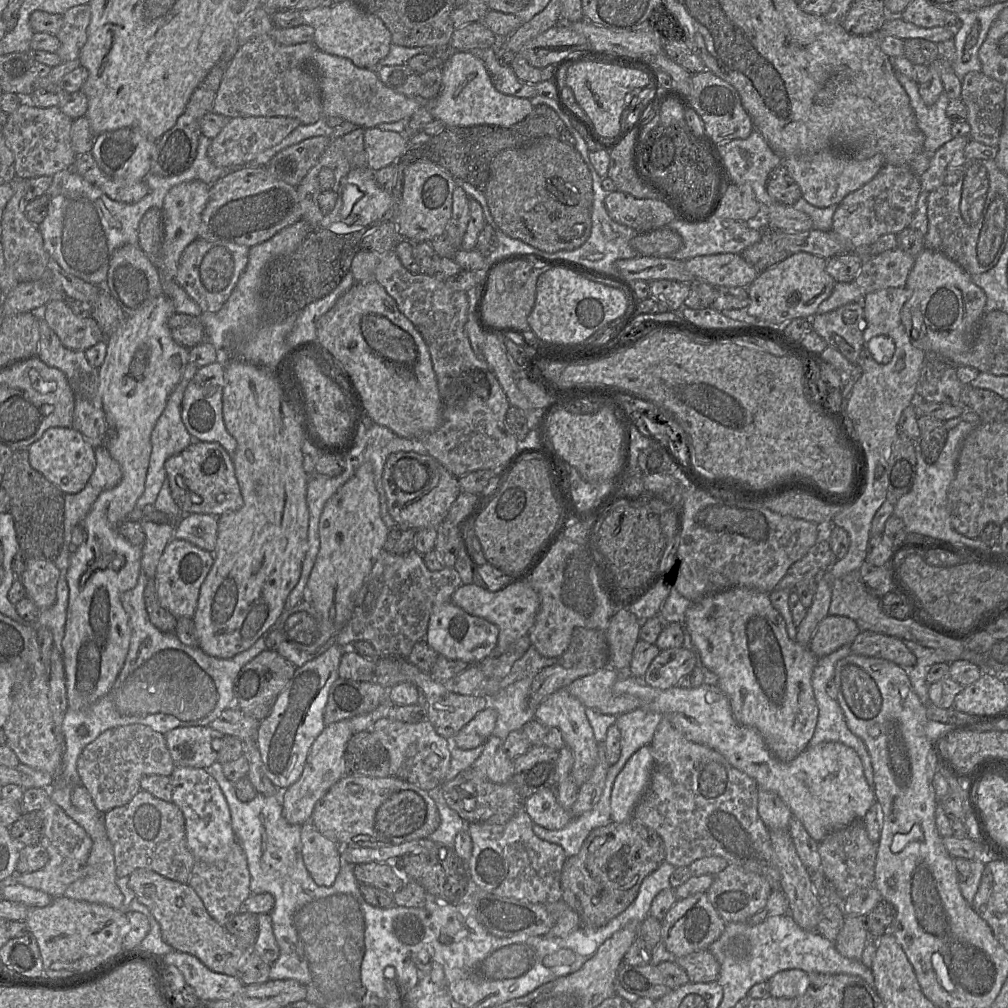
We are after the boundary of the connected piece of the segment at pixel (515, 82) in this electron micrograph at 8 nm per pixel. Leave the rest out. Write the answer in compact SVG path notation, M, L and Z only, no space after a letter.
M493 48L469 51L484 64L493 86L499 92L519 98L532 99L537 95L534 84L528 84L517 78L510 66L501 65Z

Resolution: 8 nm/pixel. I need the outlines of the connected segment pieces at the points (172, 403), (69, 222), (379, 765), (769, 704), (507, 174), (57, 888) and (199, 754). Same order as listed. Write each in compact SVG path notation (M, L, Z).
M192 363L187 364L180 382L171 392L166 407L153 428L151 434L152 451L145 480L145 489L141 497L137 500L135 506L140 510L143 510L147 505L154 505L161 487L167 478L167 473L165 470L166 460L182 452L194 441L182 421L182 401L184 392L198 369L199 368Z
M324 117L313 124L301 124L281 142L266 149L245 166L232 167L219 167L211 161L207 151L212 140L202 134L192 165L183 173L171 177L161 177L149 172L145 177L149 193L135 204L125 204L110 199L72 168L59 171L52 176L52 183L46 192L49 199L47 216L38 225L43 237L44 248L65 272L86 283L99 287L104 286L109 261L114 252L127 244L139 245L138 230L143 215L152 208L162 210L164 198L172 187L194 180L213 185L222 177L242 168L266 166L270 159L284 148L315 136L331 137L333 132L334 129L327 125Z
M371 730L352 735L344 753L347 775L385 778L390 776L389 768L388 751Z
M734 587L709 594L692 602L685 612L684 630L690 634L693 652L698 651L702 664L717 675L717 686L728 697L735 720L757 729L770 751L779 761L789 763L802 753L814 735L818 706L811 683L819 658L788 636L781 614L773 607L769 593Z
M543 137L528 144L527 146L516 149L507 149L500 152L492 161L489 181L483 191L491 216L493 217L496 225L503 233L511 238L521 240L524 243L547 253L577 249L589 238L592 225L591 214L594 199L592 176L581 154L576 150L576 148L563 143L556 138Z
M51 802L40 813L43 820L43 834L39 844L48 852L49 860L42 869L32 873L16 874L11 881L45 892L53 898L61 897L64 896L68 886L80 876L80 870L88 859L93 840L57 804Z
M209 726L178 727L165 735L166 745L176 767L207 768L217 761L218 751L213 748L215 739L223 734Z

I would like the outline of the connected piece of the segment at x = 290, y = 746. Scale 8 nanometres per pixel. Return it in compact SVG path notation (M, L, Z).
M333 644L318 657L296 668L270 714L260 721L258 749L265 773L278 790L285 790L299 779L310 747L325 728L324 711L329 690L339 678L338 667L343 652L343 647Z

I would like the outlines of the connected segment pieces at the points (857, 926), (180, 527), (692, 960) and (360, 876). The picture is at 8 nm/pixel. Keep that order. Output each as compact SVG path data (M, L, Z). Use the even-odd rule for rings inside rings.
M845 915L844 925L835 941L839 953L848 959L861 961L868 940L865 918Z
M191 513L183 515L178 520L173 536L213 553L217 543L217 533L218 517Z
M709 950L696 951L673 960L686 971L692 983L712 983L719 977L720 964Z
M383 862L356 864L354 874L360 884L373 886L389 895L394 895L406 882L394 873L387 863Z

